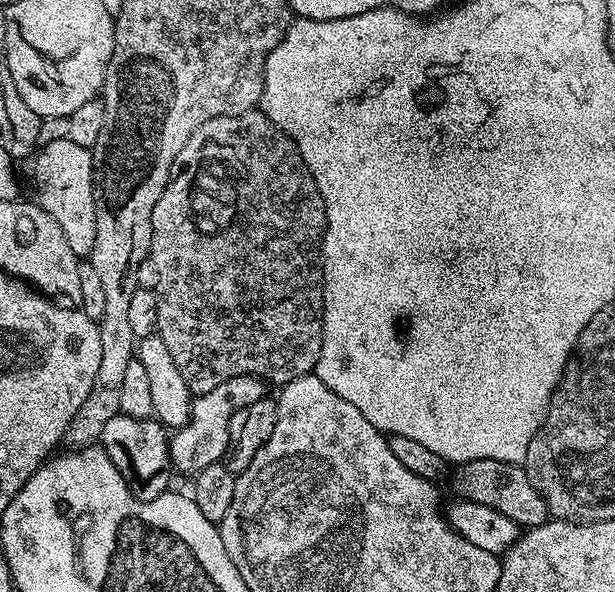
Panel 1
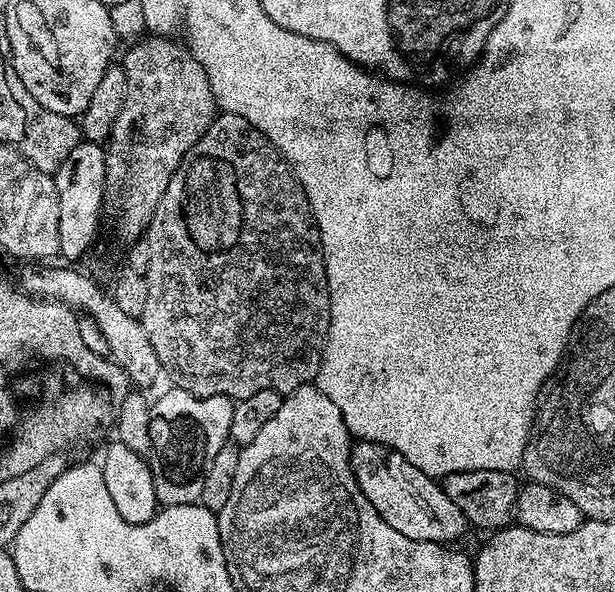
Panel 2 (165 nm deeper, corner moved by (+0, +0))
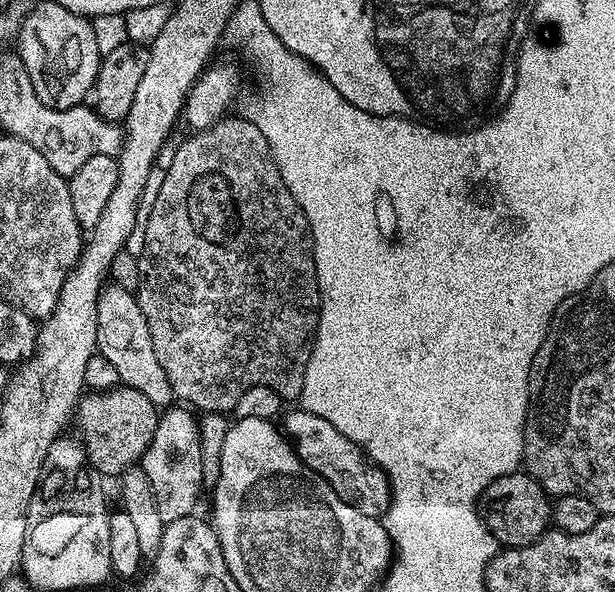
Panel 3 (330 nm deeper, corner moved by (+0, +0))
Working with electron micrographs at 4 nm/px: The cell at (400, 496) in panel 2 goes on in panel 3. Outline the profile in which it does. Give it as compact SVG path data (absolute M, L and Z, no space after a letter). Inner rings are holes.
M303 410L295 411L287 416L282 426L285 435L292 442L292 447L300 455L301 462L311 472L321 476L336 491L338 498L342 498L362 514L383 517L392 500L392 490L386 473L369 462L364 451L354 442L350 442L350 438L346 438L342 430L330 426L326 418L318 418L318 414L310 414Z

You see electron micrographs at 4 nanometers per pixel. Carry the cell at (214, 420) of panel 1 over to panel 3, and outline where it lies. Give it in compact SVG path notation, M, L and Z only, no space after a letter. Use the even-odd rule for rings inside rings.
M169 407L160 416L158 426L154 430L154 438L144 452L142 461L144 473L146 478L150 478L150 486L154 490L160 513L166 522L193 515L195 508L192 507L204 488L200 425L197 417L192 417L193 413L187 407L174 407Z

